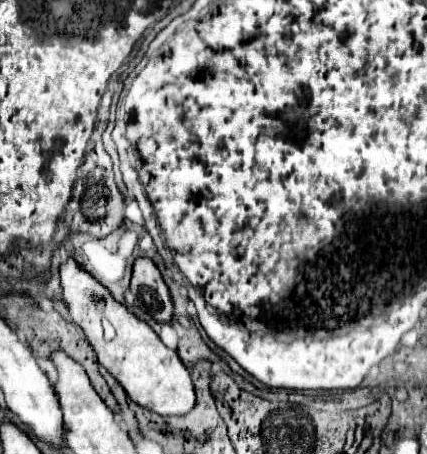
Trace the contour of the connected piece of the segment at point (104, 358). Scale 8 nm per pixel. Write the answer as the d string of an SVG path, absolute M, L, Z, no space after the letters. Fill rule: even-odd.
M73 259L61 265L61 285L63 301L69 307L71 317L83 329L87 341L95 347L99 363L121 383L131 401L159 415L181 417L193 411L197 397L189 369L175 351L163 345L159 335L145 321L139 321L125 305L117 303L109 291Z

